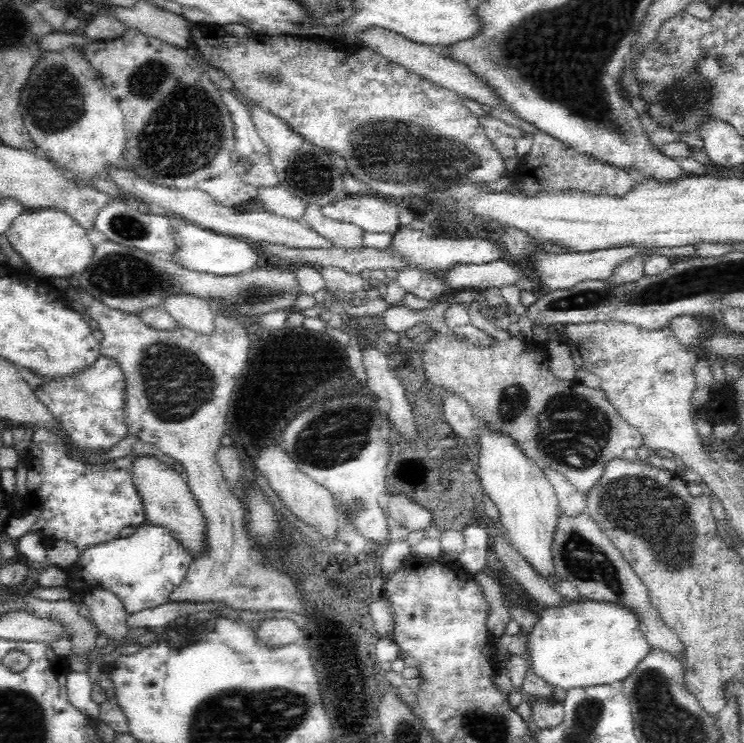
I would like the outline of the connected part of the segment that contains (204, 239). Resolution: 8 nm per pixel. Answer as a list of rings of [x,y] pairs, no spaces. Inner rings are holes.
[[[179,221],[177,230],[181,233],[182,245],[179,261],[187,268],[210,272],[219,276],[235,276],[256,269],[256,265],[264,260],[262,253],[244,237],[220,234],[212,230],[202,229],[188,221]]]

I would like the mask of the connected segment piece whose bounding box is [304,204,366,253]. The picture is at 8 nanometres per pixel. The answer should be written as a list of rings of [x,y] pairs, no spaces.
[[[310,204],[304,223],[322,237],[331,248],[346,253],[358,253],[365,250],[366,232],[350,222],[334,222],[323,218],[320,207]]]

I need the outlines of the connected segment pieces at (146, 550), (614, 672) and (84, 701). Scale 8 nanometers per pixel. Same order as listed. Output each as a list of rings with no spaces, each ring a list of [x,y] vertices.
[[[145,523],[116,542],[98,544],[82,554],[72,570],[81,578],[72,582],[77,582],[79,592],[90,586],[112,589],[127,613],[138,612],[164,603],[163,598],[182,582],[191,564],[192,558],[185,555],[166,528]]]
[[[578,598],[565,601],[559,606],[542,610],[536,630],[530,634],[532,643],[532,662],[536,673],[546,679],[553,687],[563,689],[582,685],[612,684],[623,681],[634,669],[652,654],[652,645],[648,642],[646,631],[642,629],[642,615],[628,605],[626,601],[592,600]]]
[[[70,671],[66,682],[70,703],[91,720],[96,720],[99,707],[90,699],[92,677],[88,671]]]

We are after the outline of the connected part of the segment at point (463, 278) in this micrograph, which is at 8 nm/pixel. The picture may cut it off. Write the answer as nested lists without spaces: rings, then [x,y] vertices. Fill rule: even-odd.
[[[502,260],[487,264],[462,264],[451,275],[450,286],[456,289],[476,290],[500,289],[504,285],[514,285],[525,272],[512,267]]]

